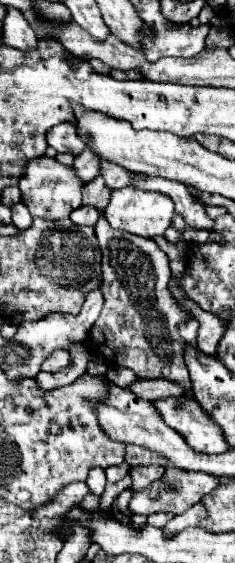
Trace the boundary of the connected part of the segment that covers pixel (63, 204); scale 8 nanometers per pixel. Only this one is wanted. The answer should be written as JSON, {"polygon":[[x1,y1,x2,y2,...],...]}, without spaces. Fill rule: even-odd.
{"polygon":[[40,157,36,161,30,161,18,187,22,191,22,203,30,209,32,217,64,219,82,205,82,181,76,177,72,167,66,167,50,157]]}

